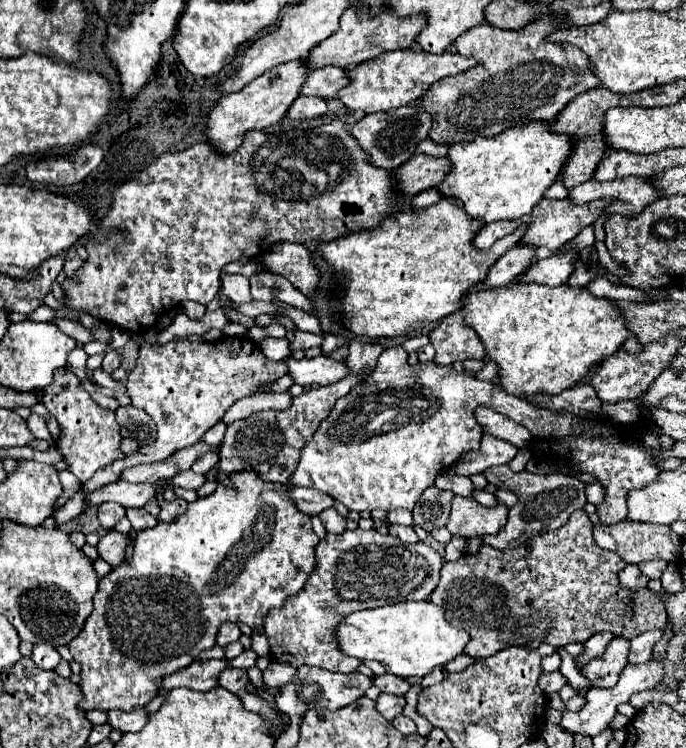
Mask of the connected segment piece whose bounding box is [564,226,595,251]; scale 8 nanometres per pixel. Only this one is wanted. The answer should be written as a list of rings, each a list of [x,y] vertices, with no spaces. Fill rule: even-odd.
[[[587,226],[581,230],[581,232],[570,242],[568,242],[564,246],[564,250],[576,250],[576,248],[580,251],[587,246],[593,245],[595,241],[594,227]]]

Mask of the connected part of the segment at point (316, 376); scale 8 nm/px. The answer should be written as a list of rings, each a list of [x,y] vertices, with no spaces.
[[[286,356],[284,362],[288,364],[288,376],[300,384],[334,384],[338,380],[342,380],[344,376],[348,376],[346,364],[344,362],[336,362],[328,356],[316,356],[316,358],[302,358],[302,360],[294,360],[292,356]]]

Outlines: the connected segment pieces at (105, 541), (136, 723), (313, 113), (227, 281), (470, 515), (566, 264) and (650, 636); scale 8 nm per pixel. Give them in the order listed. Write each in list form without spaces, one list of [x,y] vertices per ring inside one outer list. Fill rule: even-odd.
[[[110,530],[106,536],[100,538],[100,542],[96,546],[98,548],[98,556],[104,562],[108,562],[112,568],[116,568],[118,564],[124,562],[124,548],[128,544],[128,538],[130,536],[124,536],[124,534],[116,532],[116,530]]]
[[[138,706],[132,712],[124,710],[110,710],[108,712],[108,722],[112,728],[118,728],[120,732],[140,732],[146,726],[148,720],[148,710],[144,706]]]
[[[298,96],[292,106],[288,108],[286,116],[292,120],[302,120],[302,118],[318,118],[322,114],[326,114],[328,106],[326,102],[322,102],[322,98],[314,98],[314,96]]]
[[[226,274],[224,280],[222,280],[222,292],[224,292],[234,304],[252,302],[248,278],[244,278],[242,274]]]
[[[456,496],[452,500],[452,512],[448,520],[448,530],[454,536],[472,538],[482,534],[498,534],[508,520],[508,508],[504,504],[486,508],[474,498]]]
[[[568,252],[568,254],[556,254],[556,256],[550,256],[546,260],[538,260],[534,264],[530,264],[526,268],[524,274],[518,276],[518,282],[520,284],[546,284],[546,286],[560,286],[564,284],[574,266],[572,262],[576,260],[578,256],[574,252]]]
[[[650,630],[650,632],[640,634],[634,640],[630,640],[628,664],[636,666],[636,664],[644,664],[646,660],[650,660],[652,648],[654,648],[656,640],[660,640],[660,638],[662,638],[662,630]]]

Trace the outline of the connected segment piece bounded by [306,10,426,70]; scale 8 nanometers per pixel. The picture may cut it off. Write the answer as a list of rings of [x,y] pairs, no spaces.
[[[346,10],[340,16],[340,28],[330,38],[326,38],[322,44],[314,46],[308,52],[306,66],[310,70],[322,68],[322,66],[338,66],[338,68],[350,70],[360,62],[376,58],[382,52],[410,48],[414,42],[414,34],[422,30],[422,26],[426,26],[426,22],[422,22],[422,14],[414,14],[414,18],[394,18],[394,14],[386,14],[384,10],[374,18],[352,20],[352,10]]]

